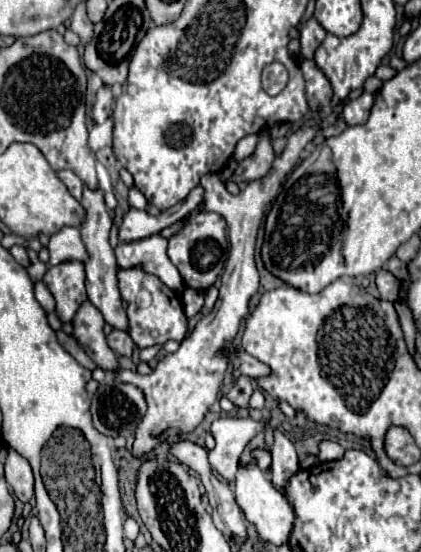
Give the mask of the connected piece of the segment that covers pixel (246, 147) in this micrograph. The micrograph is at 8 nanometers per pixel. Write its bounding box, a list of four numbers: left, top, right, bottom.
[233,135,257,161]

